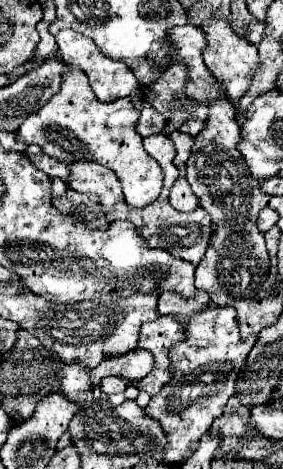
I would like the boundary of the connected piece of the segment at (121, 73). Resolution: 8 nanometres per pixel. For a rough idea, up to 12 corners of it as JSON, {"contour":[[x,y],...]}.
{"contour":[[56,34],[60,58],[88,76],[100,102],[138,88],[124,62],[104,56],[88,36]]}

